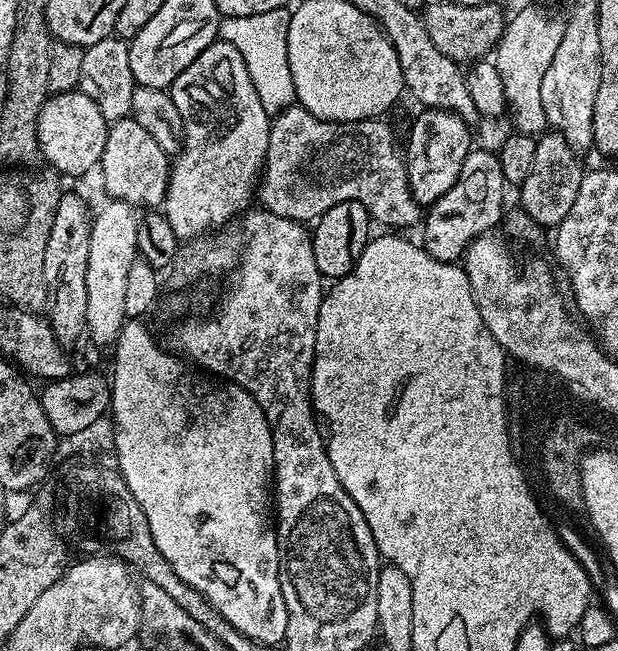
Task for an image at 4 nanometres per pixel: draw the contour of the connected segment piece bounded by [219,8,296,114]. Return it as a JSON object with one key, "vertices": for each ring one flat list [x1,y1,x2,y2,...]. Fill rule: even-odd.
{"vertices":[[288,8,270,10,270,14,250,14,250,18,224,18,220,22,219,39,230,42,234,50,242,54,246,70,250,70,250,82,262,98,262,106,270,114,279,114,293,107,296,99,294,78,290,74,286,54,286,34,290,26,291,11]]}

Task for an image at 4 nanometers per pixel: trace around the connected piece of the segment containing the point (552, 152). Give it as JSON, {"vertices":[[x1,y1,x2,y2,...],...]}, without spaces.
{"vertices":[[554,131,541,135,536,141,534,150,534,167,526,182,518,185,520,192,519,207,541,229,554,230,570,214,570,206,574,206,574,198,578,198,578,186,582,186,582,178,586,171,585,165,580,165,577,149,569,146]]}

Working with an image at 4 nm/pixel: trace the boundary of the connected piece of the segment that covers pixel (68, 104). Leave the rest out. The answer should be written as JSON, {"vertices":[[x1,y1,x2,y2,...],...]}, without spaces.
{"vertices":[[73,90,49,95,36,123,41,157,64,176,84,176,92,167,95,169,103,157,109,125,102,110,98,110,84,92]]}

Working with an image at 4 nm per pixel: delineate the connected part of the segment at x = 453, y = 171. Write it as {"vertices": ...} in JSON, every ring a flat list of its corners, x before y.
{"vertices":[[429,108,421,113,408,132,406,163,412,196,421,206,430,206,438,202,438,198,442,198,442,194,446,194,454,182,458,182,458,174,462,174,462,162,466,154,472,151,474,141,468,133,471,132,470,125,458,114,441,108]]}

